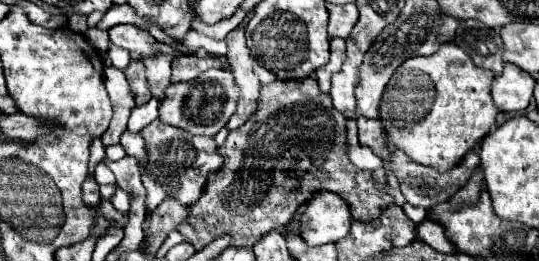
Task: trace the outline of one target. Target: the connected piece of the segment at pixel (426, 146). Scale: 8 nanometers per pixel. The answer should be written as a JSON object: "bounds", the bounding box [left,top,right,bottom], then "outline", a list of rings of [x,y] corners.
{"bounds":[380,43,498,171],"outline":[[[444,43],[434,55],[406,59],[388,81],[380,103],[380,119],[388,127],[388,143],[392,143],[394,151],[406,151],[416,163],[448,171],[496,123],[498,107],[490,95],[492,83],[494,73],[476,67],[454,43]]]}

